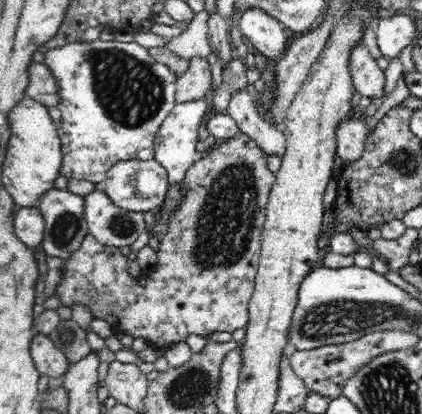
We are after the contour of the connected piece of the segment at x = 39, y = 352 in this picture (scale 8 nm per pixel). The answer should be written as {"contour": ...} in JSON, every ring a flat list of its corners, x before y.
{"contour":[[37,333,32,339,32,358,38,372,52,378,62,376,70,366,66,355,56,348,56,343,48,335]]}

